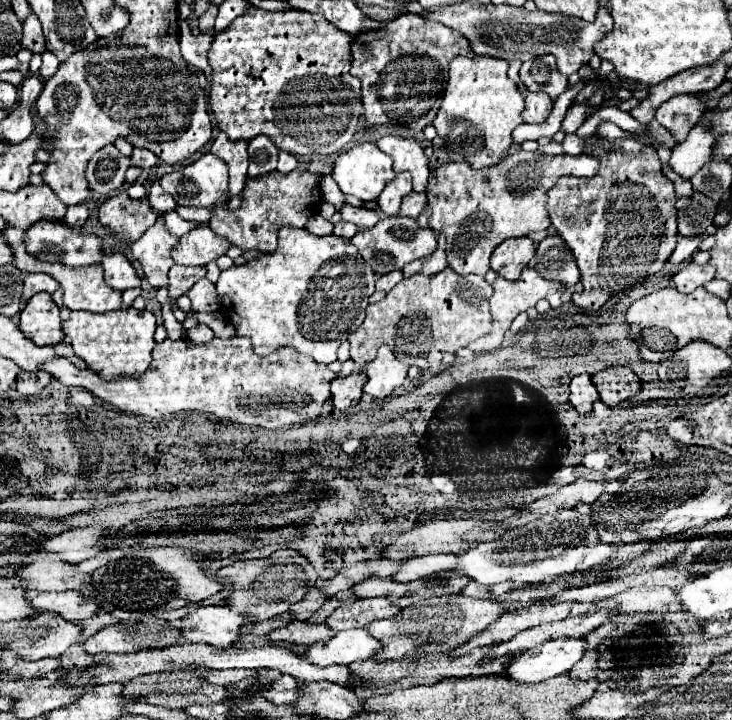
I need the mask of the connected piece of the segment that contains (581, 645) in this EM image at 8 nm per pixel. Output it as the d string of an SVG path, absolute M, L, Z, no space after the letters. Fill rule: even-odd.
M559 637L523 651L505 671L519 683L539 683L569 673L587 649L585 637Z

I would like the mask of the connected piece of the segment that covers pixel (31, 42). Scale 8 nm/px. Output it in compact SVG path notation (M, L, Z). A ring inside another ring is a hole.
M31 13L25 21L23 21L23 41L21 45L33 53L43 53L45 51L45 37L43 37L43 29L39 19Z

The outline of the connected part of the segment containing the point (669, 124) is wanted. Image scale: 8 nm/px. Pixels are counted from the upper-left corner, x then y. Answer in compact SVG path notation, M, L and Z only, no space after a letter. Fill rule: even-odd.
M701 93L675 95L655 111L655 119L665 129L669 129L677 141L685 141L687 133L701 119L705 111L707 107L703 107Z

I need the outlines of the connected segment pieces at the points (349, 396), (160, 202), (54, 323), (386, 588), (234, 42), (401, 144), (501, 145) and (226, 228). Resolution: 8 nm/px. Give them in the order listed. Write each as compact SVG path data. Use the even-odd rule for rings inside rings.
M357 371L351 373L347 377L335 377L331 381L331 397L333 397L333 405L341 411L349 409L351 405L357 405L361 399L361 387L367 381L367 375Z
M157 181L151 185L151 189L147 193L147 201L157 213L165 213L165 211L171 211L177 207L175 199L169 193L165 193Z
M39 293L27 301L27 307L21 311L21 323L19 329L27 339L31 339L35 345L55 345L61 343L65 333L61 333L61 317L59 317L59 307L51 299L49 293Z
M371 577L359 585L353 587L357 597L393 597L399 599L403 597L407 591L403 591L403 583L395 583L391 579L385 577Z
M251 7L223 33L219 33L209 49L209 65L213 67L209 101L217 127L227 133L231 141L249 141L259 133L267 133L275 141L277 149L285 149L295 155L339 153L355 135L359 117L363 115L363 105L359 101L361 83L349 73L351 39L351 33L337 29L321 13L301 9L263 11ZM275 99L297 99L297 105L275 107Z
M383 135L375 141L375 145L393 157L393 171L409 171L413 175L413 191L425 191L429 167L423 147L415 139L403 139L395 135Z
M455 57L449 63L447 89L433 121L451 161L467 161L473 169L499 163L511 145L513 129L523 123L523 95L507 77L509 63L497 57Z
M301 161L291 173L271 171L263 177L247 177L239 209L229 209L229 199L215 203L211 207L209 227L219 237L227 237L233 245L237 245L243 251L265 251L265 253L275 251L279 227L283 225L305 227L307 219L315 215L321 203L319 195L321 175L307 171L307 165L309 161Z

